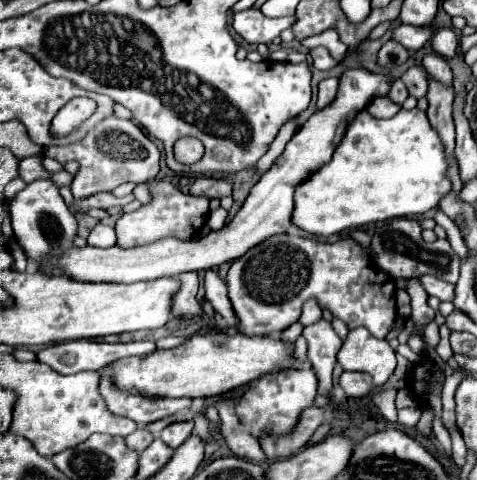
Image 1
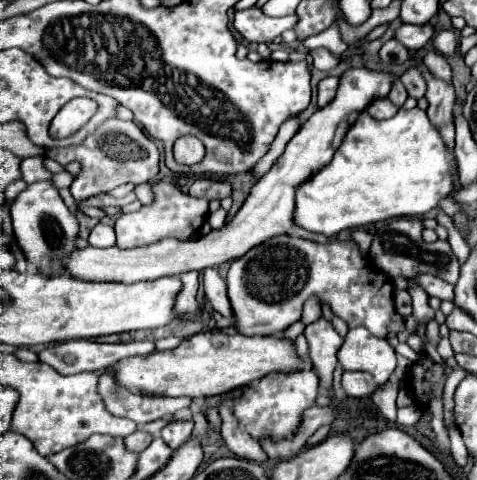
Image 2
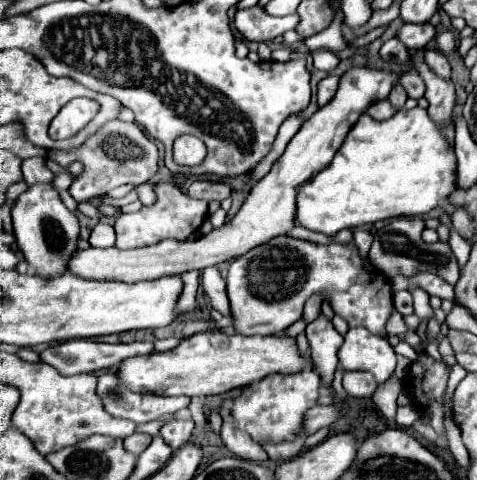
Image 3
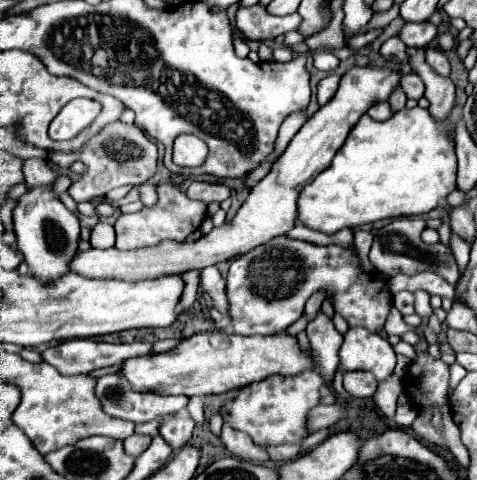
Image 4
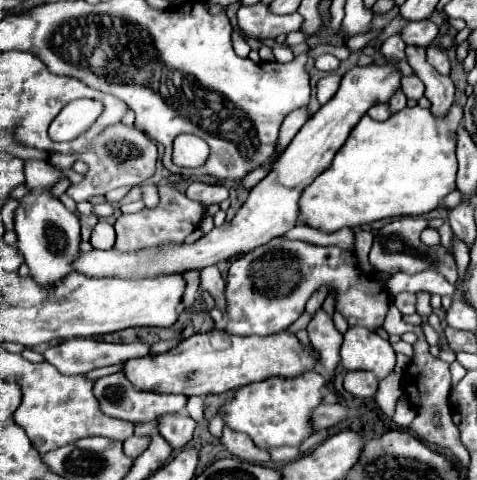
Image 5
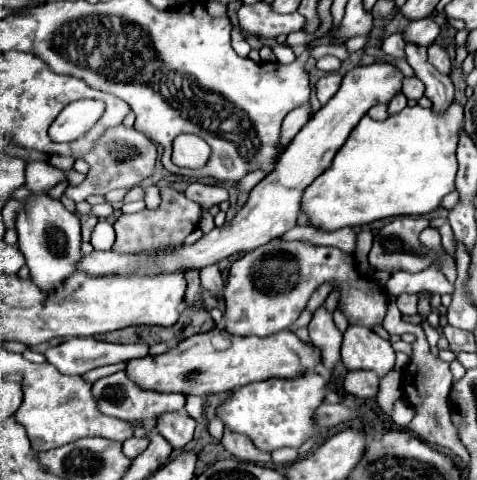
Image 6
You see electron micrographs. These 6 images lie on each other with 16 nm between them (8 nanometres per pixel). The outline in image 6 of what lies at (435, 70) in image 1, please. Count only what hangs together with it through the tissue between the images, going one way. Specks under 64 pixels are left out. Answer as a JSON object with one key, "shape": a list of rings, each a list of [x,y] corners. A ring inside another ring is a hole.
{"shape":[[[434,42],[428,46],[428,58],[430,62],[444,74],[450,74],[450,68],[452,68],[452,60],[450,60],[450,54],[448,50],[440,44],[440,42]]]}

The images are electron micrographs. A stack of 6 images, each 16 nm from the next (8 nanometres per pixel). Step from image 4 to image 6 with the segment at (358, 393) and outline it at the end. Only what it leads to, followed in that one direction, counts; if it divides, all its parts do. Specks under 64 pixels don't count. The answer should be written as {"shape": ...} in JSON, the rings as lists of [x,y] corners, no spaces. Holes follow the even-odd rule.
{"shape":[[[352,370],[344,378],[344,390],[348,394],[354,394],[356,398],[374,398],[378,392],[380,378],[376,372],[368,370]]]}

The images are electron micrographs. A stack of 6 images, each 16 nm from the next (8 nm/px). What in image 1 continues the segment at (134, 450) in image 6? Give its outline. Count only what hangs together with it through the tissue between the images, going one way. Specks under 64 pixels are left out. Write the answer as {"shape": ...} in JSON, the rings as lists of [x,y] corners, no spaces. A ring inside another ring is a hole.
{"shape":[[[136,430],[136,432],[132,432],[130,436],[126,436],[126,446],[128,446],[130,450],[142,452],[144,448],[148,448],[148,446],[152,444],[152,440],[154,440],[154,436],[152,436],[150,432],[146,432],[146,430]]]}

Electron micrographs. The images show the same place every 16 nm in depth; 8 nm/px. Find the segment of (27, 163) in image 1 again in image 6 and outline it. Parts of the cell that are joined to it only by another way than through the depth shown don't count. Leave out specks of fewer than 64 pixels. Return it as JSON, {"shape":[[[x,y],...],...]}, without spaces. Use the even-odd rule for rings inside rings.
{"shape":[[[28,162],[26,166],[26,188],[30,192],[48,192],[60,182],[66,182],[68,174],[50,166],[48,162]]]}

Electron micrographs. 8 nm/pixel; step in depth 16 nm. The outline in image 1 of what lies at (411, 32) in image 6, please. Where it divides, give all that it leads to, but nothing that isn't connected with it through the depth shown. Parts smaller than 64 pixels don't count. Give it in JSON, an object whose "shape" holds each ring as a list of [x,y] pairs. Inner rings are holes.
{"shape":[[[402,24],[394,30],[394,40],[400,42],[402,46],[406,46],[408,50],[416,52],[420,50],[430,38],[432,38],[432,26],[410,26],[410,24]]]}

